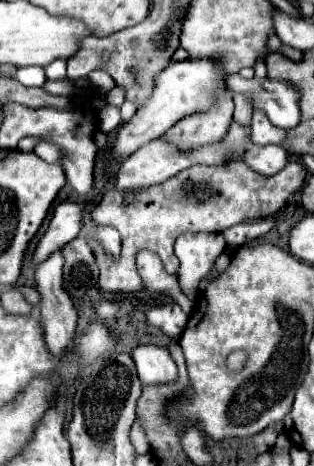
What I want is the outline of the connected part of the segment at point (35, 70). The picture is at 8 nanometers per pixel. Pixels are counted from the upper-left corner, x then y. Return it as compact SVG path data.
M20 67L16 71L16 79L26 87L42 87L46 81L42 67Z

